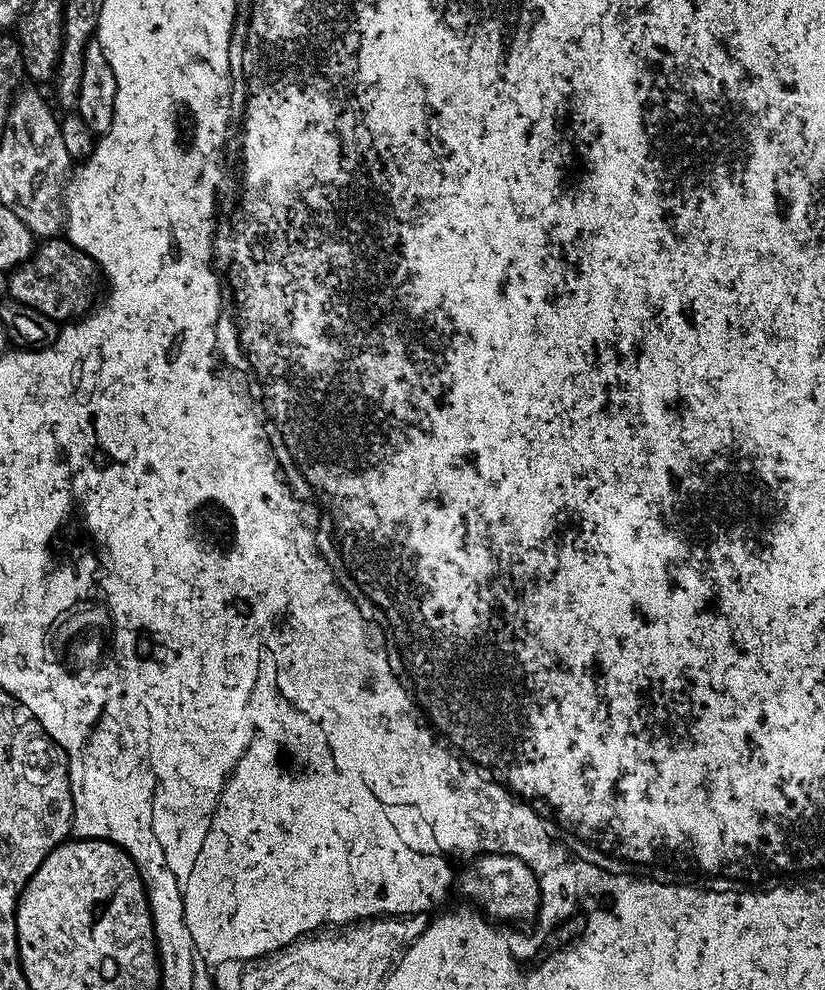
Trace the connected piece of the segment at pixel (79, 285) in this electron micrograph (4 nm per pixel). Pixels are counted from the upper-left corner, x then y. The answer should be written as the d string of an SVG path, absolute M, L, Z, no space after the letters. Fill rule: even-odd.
M66 238L45 239L24 264L11 269L9 276L12 277L8 280L7 295L11 299L34 306L34 310L57 322L87 316L102 292L102 273L94 258L78 250L78 246Z

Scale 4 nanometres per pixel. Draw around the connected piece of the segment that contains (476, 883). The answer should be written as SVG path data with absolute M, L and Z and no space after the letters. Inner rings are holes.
M506 850L499 854L485 854L475 857L467 868L472 875L472 889L469 890L468 896L476 900L472 901L475 907L487 913L493 921L512 922L508 920L528 919L531 921L539 913L538 874L534 874L534 870L530 870L530 866L522 858L518 858L518 854L510 854Z

